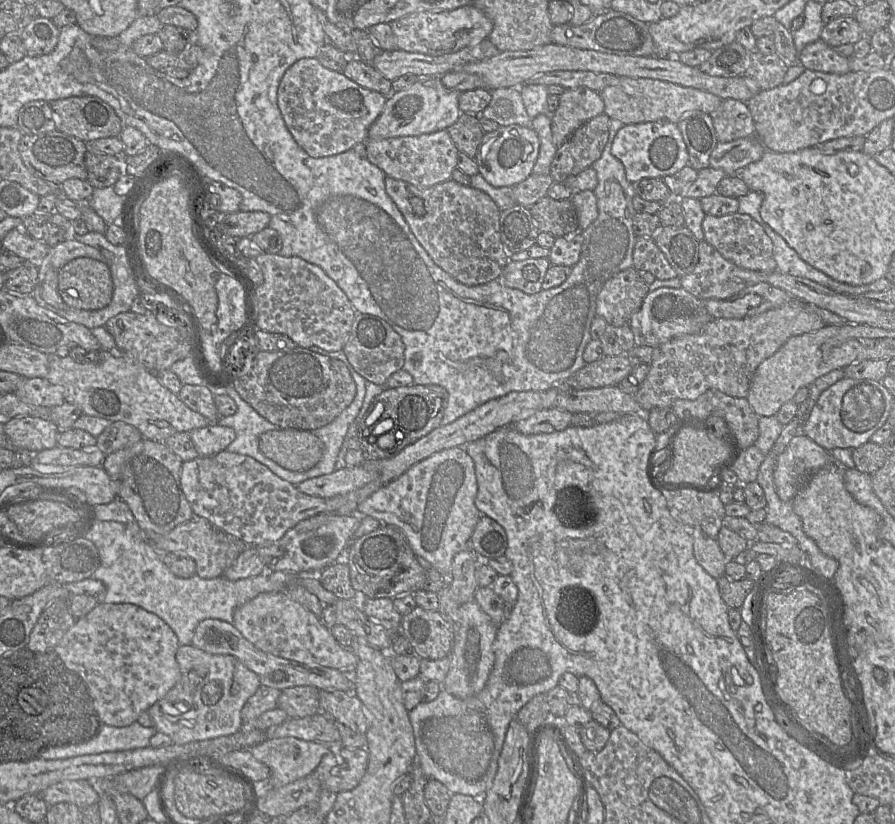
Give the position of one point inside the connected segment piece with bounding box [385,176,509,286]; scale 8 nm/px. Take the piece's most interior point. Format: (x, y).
(460, 230)

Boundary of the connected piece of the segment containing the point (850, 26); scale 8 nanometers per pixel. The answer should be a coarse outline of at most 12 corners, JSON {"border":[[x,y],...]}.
{"border":[[854,16],[824,25],[820,39],[832,48],[870,35]]}

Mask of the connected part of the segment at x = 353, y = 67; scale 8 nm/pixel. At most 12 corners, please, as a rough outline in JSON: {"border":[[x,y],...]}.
{"border":[[349,60],[343,74],[358,85],[385,96],[392,81],[370,63]]}

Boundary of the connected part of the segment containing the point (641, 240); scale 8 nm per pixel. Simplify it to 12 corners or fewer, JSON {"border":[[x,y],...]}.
{"border":[[637,237],[633,268],[657,280],[678,277],[651,237]]}

